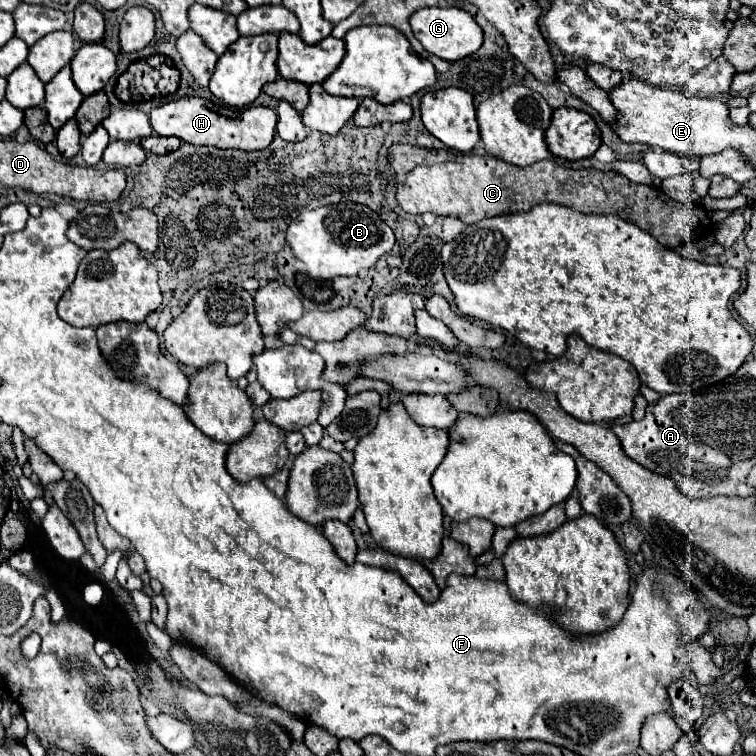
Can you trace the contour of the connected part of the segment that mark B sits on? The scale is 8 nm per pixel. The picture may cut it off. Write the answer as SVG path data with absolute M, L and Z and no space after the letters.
M338 202L334 206L322 206L302 212L290 222L286 240L298 260L306 264L306 274L318 280L330 280L336 276L354 276L360 270L368 270L378 258L394 248L394 232L390 226L368 206L354 202Z

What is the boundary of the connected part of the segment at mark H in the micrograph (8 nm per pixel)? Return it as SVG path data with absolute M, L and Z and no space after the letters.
M186 96L152 108L150 124L158 136L176 136L190 144L238 148L252 152L252 150L262 150L272 142L276 132L276 112L266 106L252 106L238 110L224 104L216 104L206 98Z

